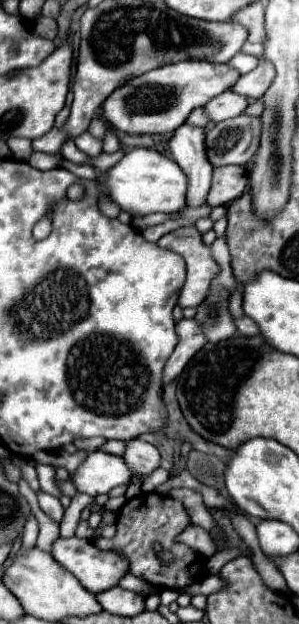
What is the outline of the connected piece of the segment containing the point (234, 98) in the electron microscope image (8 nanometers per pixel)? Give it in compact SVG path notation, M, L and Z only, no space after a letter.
M231 90L215 96L205 106L205 114L209 122L223 122L227 118L235 118L243 114L243 108L247 106L247 98L239 98L239 94L231 94Z

